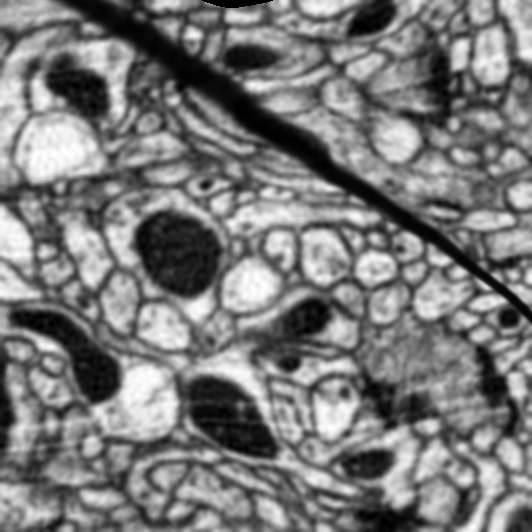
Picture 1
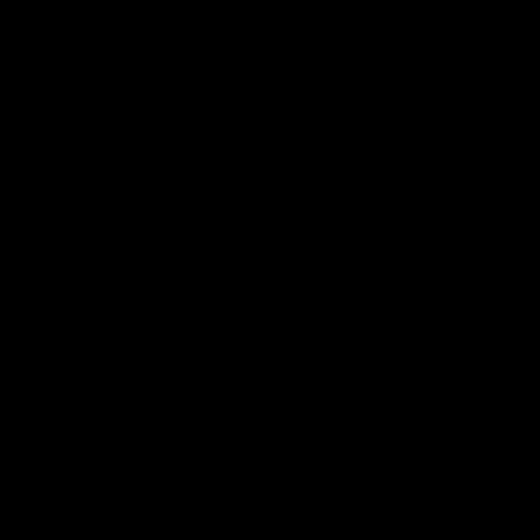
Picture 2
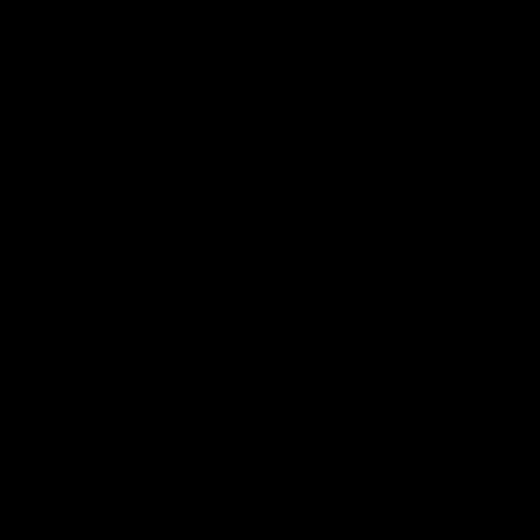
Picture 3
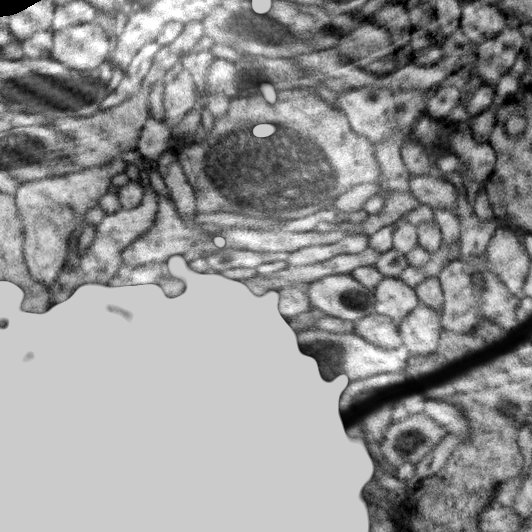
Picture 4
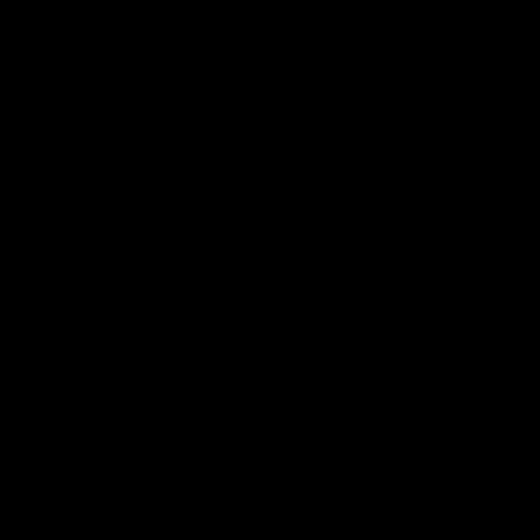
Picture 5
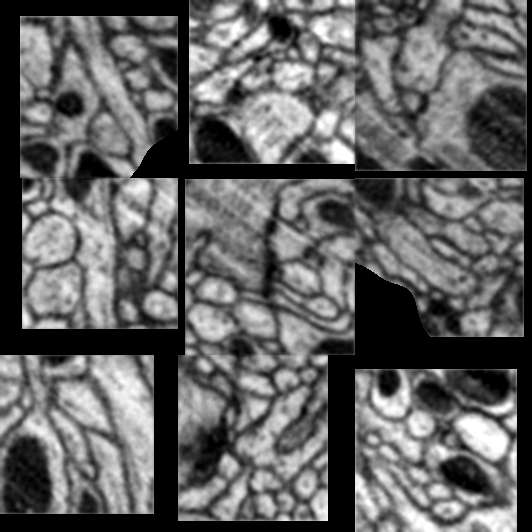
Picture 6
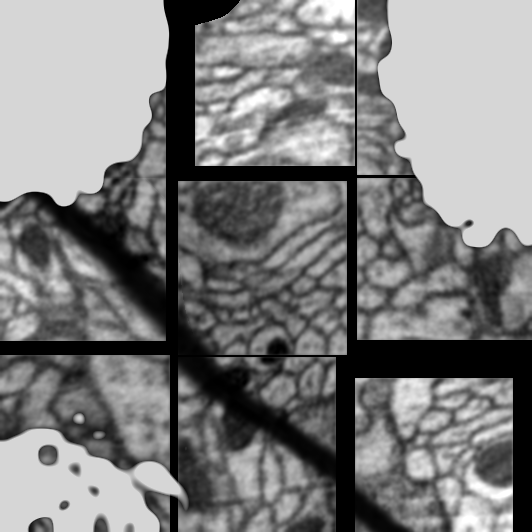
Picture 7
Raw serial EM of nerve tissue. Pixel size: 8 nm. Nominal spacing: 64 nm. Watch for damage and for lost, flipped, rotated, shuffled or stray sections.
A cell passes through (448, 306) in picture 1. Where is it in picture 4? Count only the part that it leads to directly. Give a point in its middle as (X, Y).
(465, 306)

